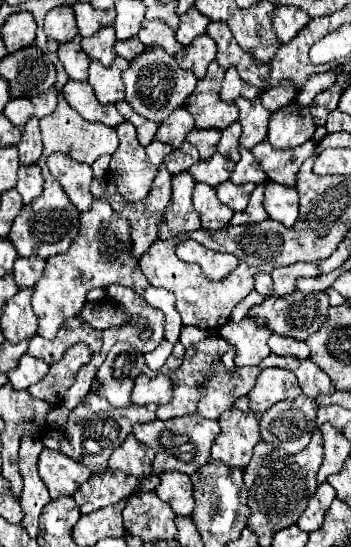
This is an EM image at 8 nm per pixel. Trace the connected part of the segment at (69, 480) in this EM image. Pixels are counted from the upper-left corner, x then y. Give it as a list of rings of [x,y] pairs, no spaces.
[[[44,448],[38,460],[38,472],[44,480],[50,498],[56,500],[58,496],[74,496],[74,492],[90,478],[90,470],[66,454],[58,450]]]

